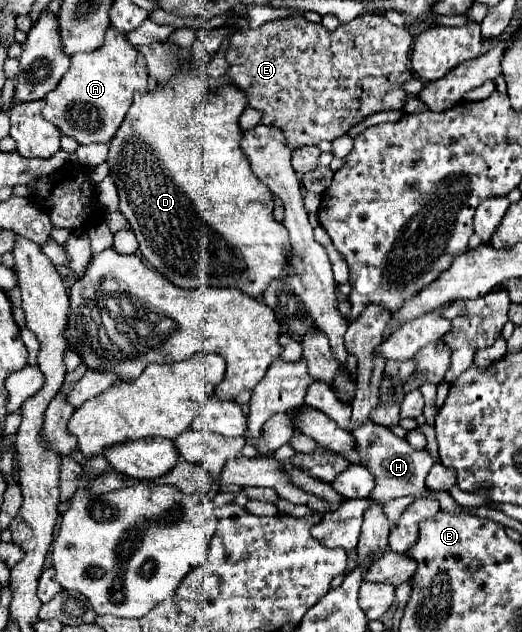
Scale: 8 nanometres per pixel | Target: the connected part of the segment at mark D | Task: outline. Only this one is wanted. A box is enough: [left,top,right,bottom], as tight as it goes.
[107,48,287,298]

